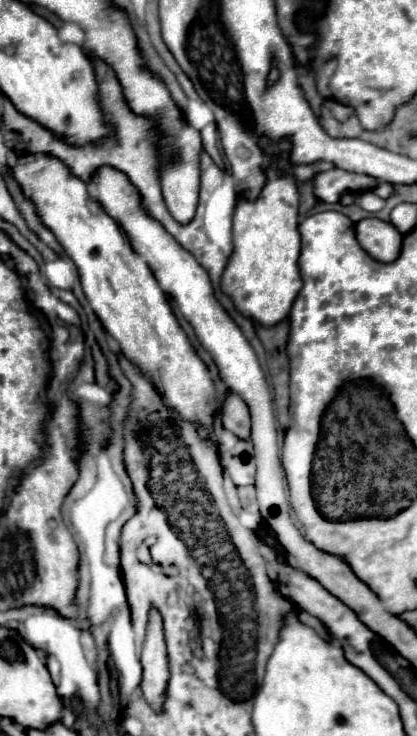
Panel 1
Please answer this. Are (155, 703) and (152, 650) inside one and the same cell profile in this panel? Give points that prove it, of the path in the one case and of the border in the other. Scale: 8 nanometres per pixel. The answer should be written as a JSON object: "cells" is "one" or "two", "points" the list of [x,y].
{"cells":"one","points":[[158,676]]}

